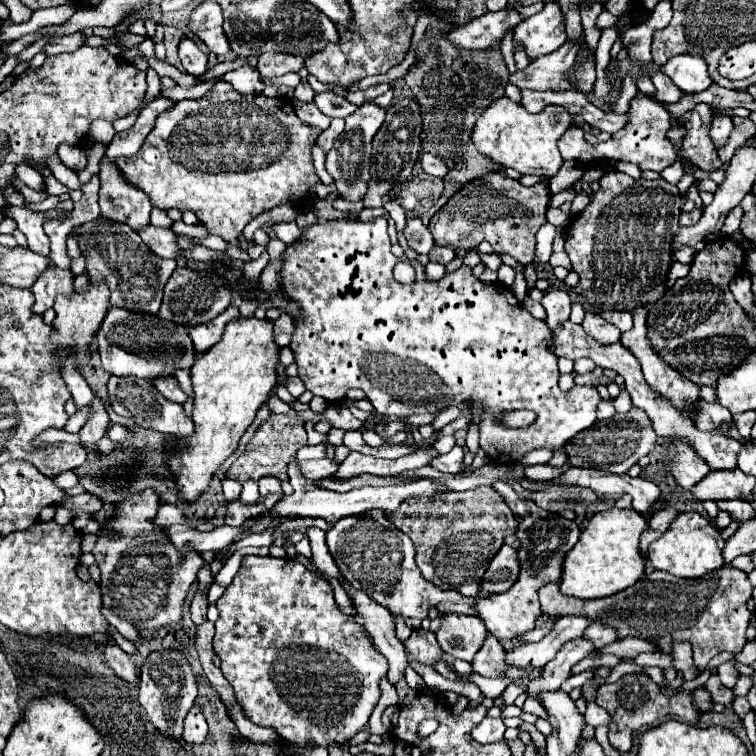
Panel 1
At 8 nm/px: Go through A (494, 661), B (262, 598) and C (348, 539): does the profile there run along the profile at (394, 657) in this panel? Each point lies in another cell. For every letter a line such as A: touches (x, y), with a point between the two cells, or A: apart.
A: apart
B: touches (374, 645)
C: touches (367, 595)

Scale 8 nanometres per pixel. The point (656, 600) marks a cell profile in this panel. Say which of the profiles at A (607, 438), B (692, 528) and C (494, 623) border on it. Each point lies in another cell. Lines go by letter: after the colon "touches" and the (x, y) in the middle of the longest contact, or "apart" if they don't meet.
A: apart
B: touches (688, 577)
C: touches (538, 595)

